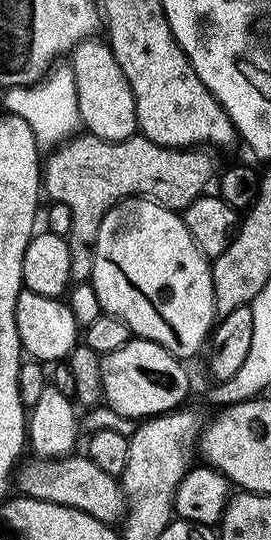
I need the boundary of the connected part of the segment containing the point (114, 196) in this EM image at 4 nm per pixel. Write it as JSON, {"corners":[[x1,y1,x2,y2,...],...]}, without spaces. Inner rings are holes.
{"corners":[[85,131,80,135,74,135,70,137,68,141,62,141,60,145,56,146,56,148,54,148,52,152,50,152,48,156,44,158,43,193,46,198,50,197,48,199,50,202,56,203,58,205,66,205,66,207,68,207,69,210,71,210,71,212,75,214,75,237,77,233,77,245,75,241,75,249,78,254,88,254,90,252,91,246,95,244,95,242,97,242,99,227,103,223,103,219,107,215,107,211,110,207,112,207,112,205,116,205,118,201,124,201,134,195,140,195,149,198,149,200,151,201,157,201,159,204,165,205,167,208,174,211,183,211,190,205,190,203,194,199,202,196,202,194,204,194,206,190,208,190,205,188,208,187,209,180,211,180,212,177,214,180,215,177,215,169,213,173,213,157,209,153,204,153,204,151,209,152,201,147,190,147,188,149,172,149,171,147,167,147,166,145,151,143,151,139,147,139,146,137,140,135,134,135,132,137,128,137,127,139,123,139,122,141,104,141,103,139,99,139,98,137,94,137,92,133]]}

